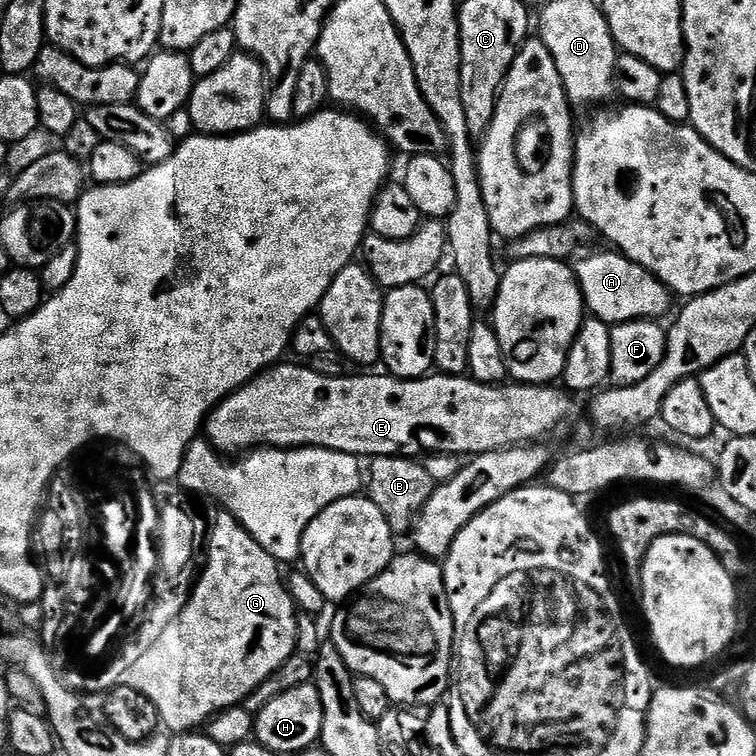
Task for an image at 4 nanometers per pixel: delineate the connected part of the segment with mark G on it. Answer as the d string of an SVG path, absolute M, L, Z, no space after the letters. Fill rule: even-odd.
M220 510L216 515L220 524L213 541L212 564L192 604L182 612L183 620L167 631L163 640L135 668L122 676L122 688L141 692L144 695L141 697L152 705L155 715L160 715L161 722L172 734L199 729L224 708L243 705L248 695L298 652L298 609L290 598L282 572L280 576L281 565L254 542L251 534L230 513Z

